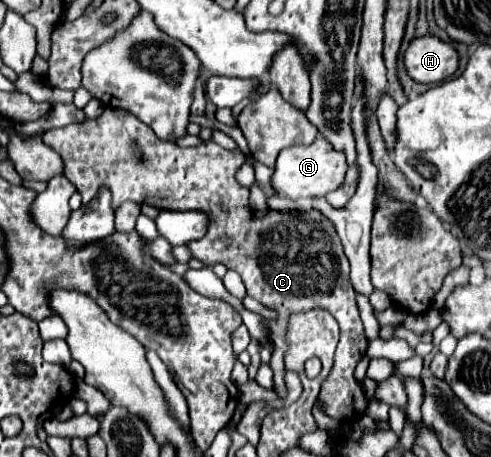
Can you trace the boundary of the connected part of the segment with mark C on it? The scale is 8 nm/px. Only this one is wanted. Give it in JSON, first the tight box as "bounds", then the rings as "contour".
{"bounds":[41,108,367,418],"contour":[[[105,108],[97,120],[85,118],[61,130],[47,130],[41,138],[55,152],[59,150],[65,162],[65,174],[77,186],[83,204],[91,202],[101,186],[107,186],[113,194],[113,208],[125,200],[133,200],[137,204],[147,202],[155,208],[203,210],[209,216],[209,232],[187,246],[193,258],[203,260],[207,266],[221,262],[237,270],[247,288],[247,296],[279,312],[275,322],[267,322],[275,344],[271,368],[279,396],[287,394],[283,358],[289,316],[293,312],[307,312],[309,308],[323,308],[335,316],[341,328],[341,340],[335,350],[333,370],[323,382],[319,398],[325,404],[325,412],[333,418],[353,418],[365,412],[367,400],[359,382],[353,378],[353,370],[365,356],[367,338],[355,304],[355,292],[349,284],[349,260],[333,224],[323,214],[317,210],[271,210],[265,218],[253,220],[249,212],[249,188],[239,186],[235,180],[235,172],[245,162],[241,150],[225,150],[215,142],[203,142],[197,148],[179,148],[175,142],[159,140],[145,124],[119,108]]]}

